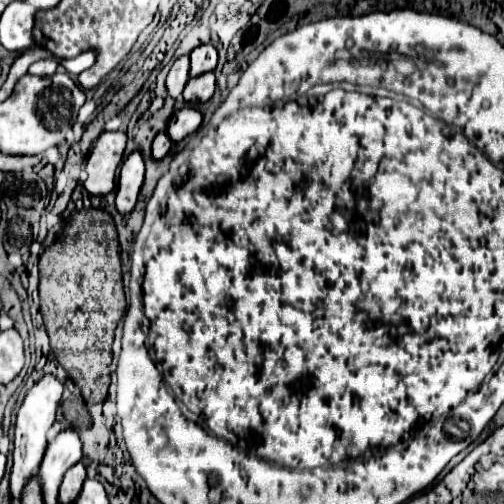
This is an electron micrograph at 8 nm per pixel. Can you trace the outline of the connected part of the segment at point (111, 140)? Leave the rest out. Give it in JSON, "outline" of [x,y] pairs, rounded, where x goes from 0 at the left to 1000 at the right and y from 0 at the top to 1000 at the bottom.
{"outline":[[[202,262],[171,313],[171,377],[183,389],[210,389],[230,369],[230,337],[250,294],[246,262]]]}

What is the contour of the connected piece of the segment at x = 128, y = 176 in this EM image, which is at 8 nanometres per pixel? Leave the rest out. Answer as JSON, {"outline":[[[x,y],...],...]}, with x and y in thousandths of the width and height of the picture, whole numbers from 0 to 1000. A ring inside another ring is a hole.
{"outline":[[[266,298],[246,317],[246,325],[238,333],[238,353],[234,353],[230,413],[242,425],[254,425],[266,413],[282,361],[286,361],[286,313],[282,313],[278,298]]]}

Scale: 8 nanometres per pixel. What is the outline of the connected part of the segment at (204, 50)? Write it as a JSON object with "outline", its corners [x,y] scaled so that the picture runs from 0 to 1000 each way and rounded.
{"outline":[[[401,87],[377,103],[377,151],[397,151],[429,135],[433,103],[417,87]]]}

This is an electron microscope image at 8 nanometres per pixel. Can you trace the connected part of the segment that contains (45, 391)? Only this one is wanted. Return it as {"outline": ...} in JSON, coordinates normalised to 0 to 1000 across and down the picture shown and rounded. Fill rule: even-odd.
{"outline":[[[87,742],[52,782],[36,829],[32,829],[32,857],[28,857],[28,921],[24,921],[24,944],[20,944],[20,972],[24,972],[24,992],[40,988],[40,972],[52,960],[52,952],[75,937],[87,893],[91,893],[91,857],[111,833],[111,813],[119,806],[123,790],[123,758],[107,742]]]}

